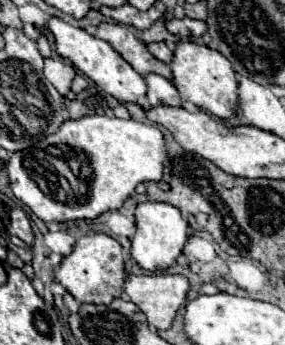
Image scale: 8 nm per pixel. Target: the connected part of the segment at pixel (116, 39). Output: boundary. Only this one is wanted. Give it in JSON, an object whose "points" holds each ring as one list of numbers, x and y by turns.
{"points":[[100,22,94,36,100,40,106,40,140,76,154,72,164,78,172,78,168,64,152,58,152,54,148,54,146,44,142,40,138,40,128,26]]}

